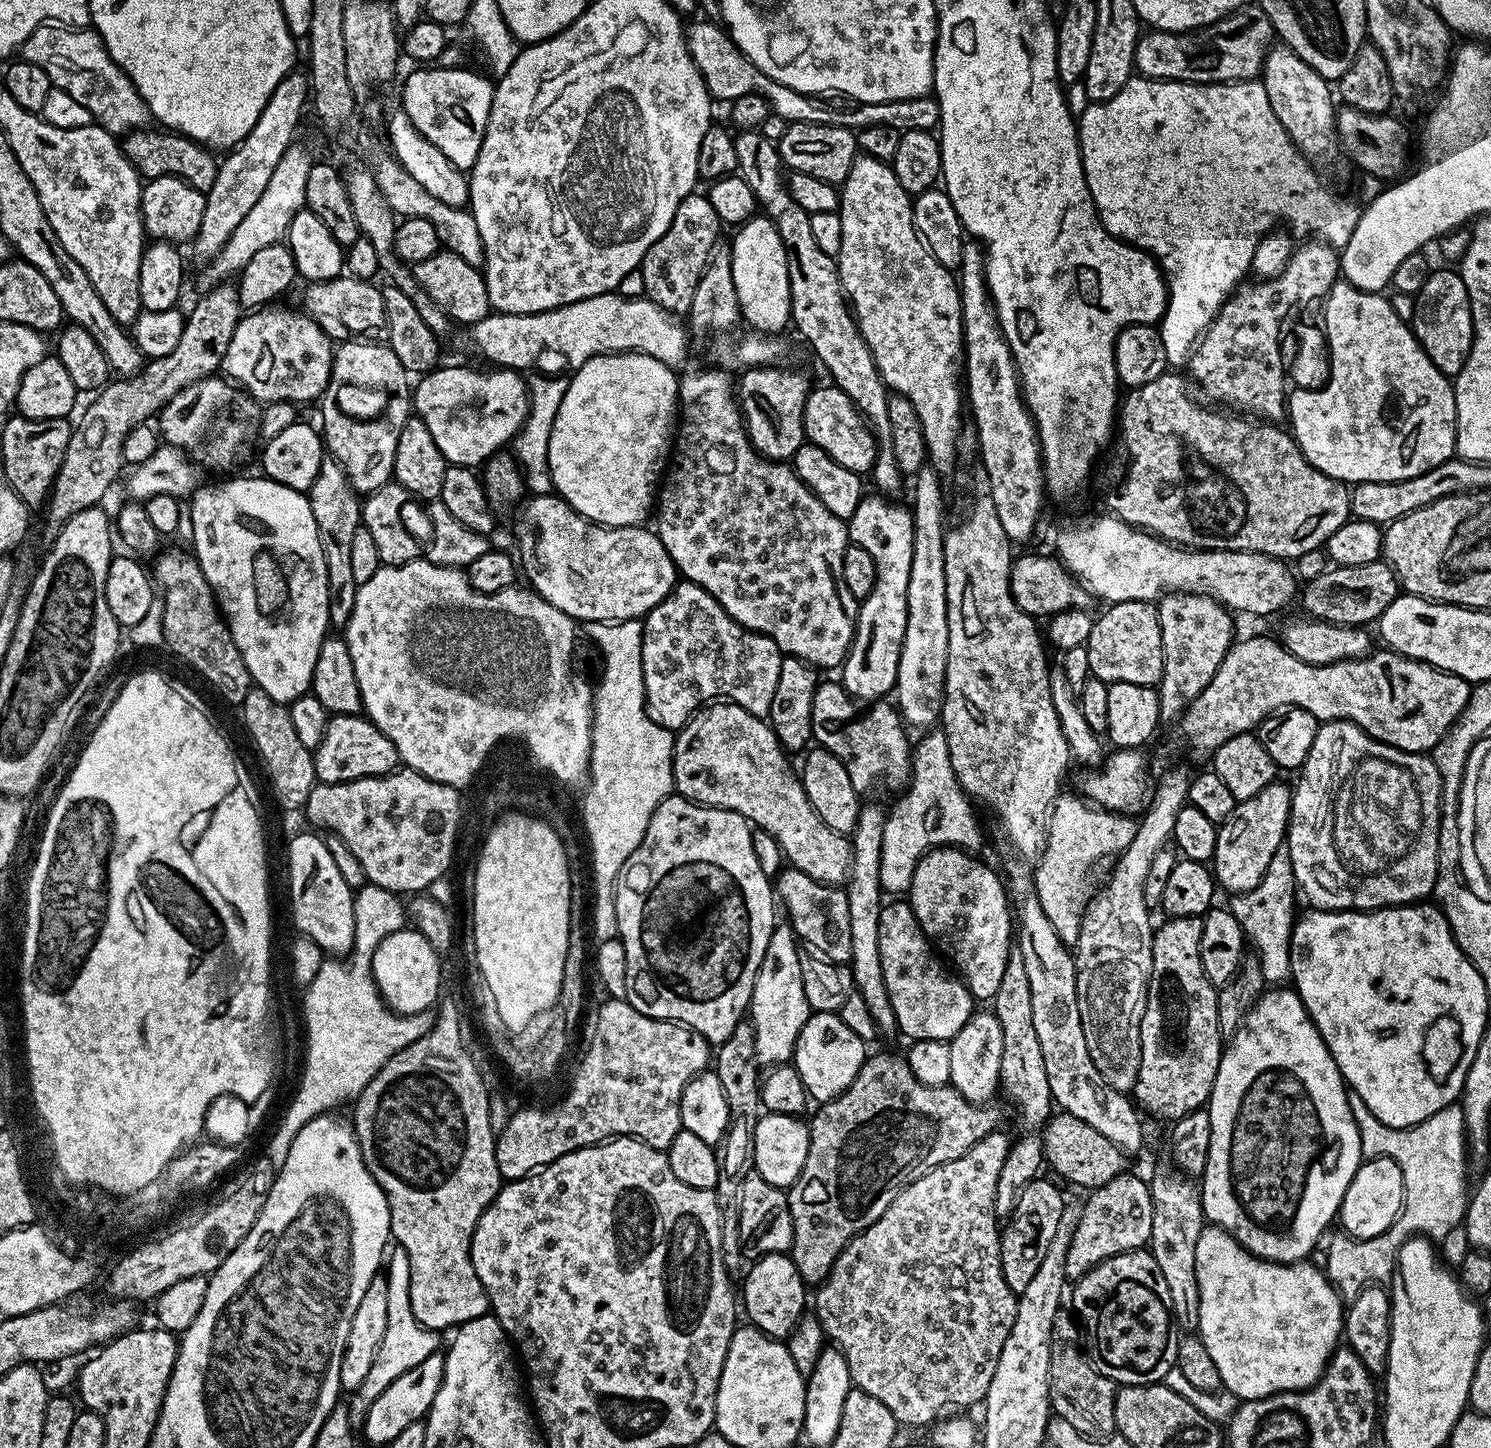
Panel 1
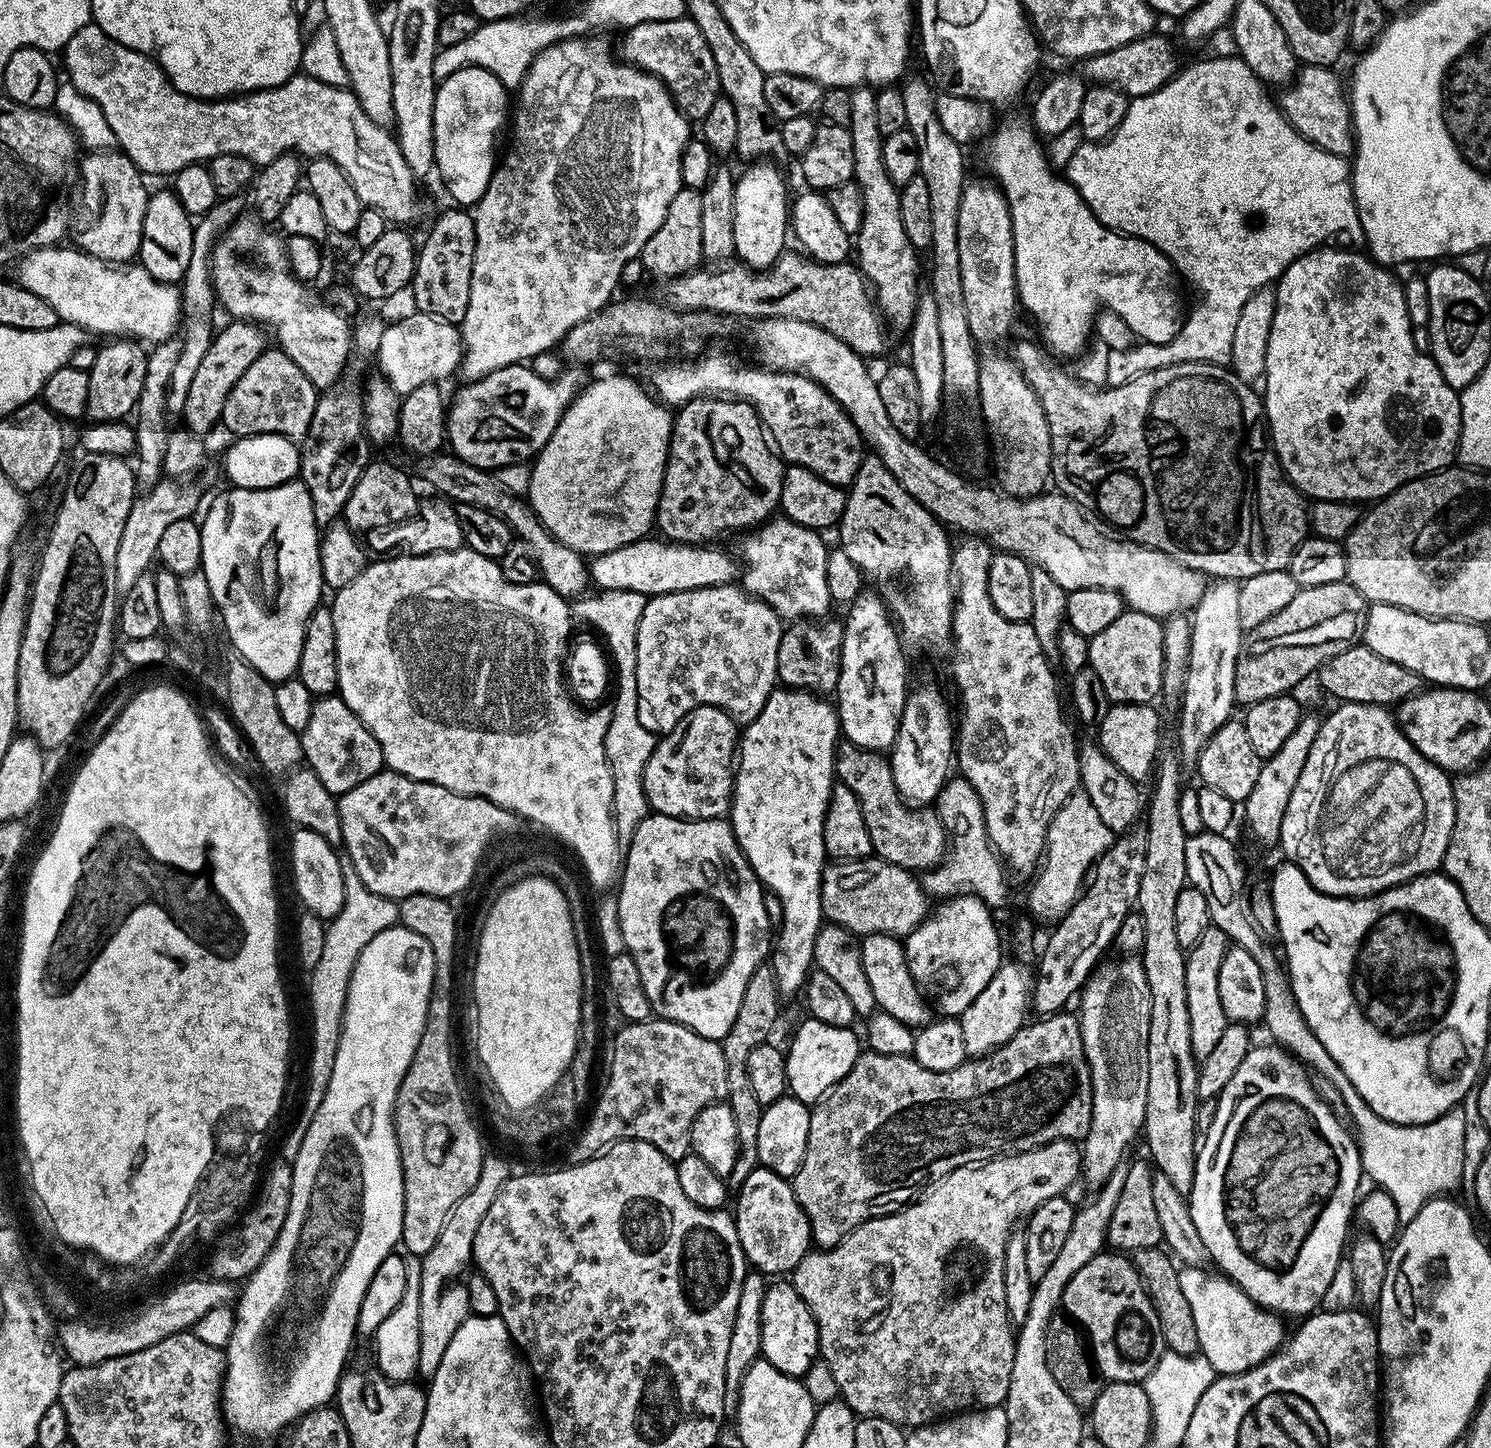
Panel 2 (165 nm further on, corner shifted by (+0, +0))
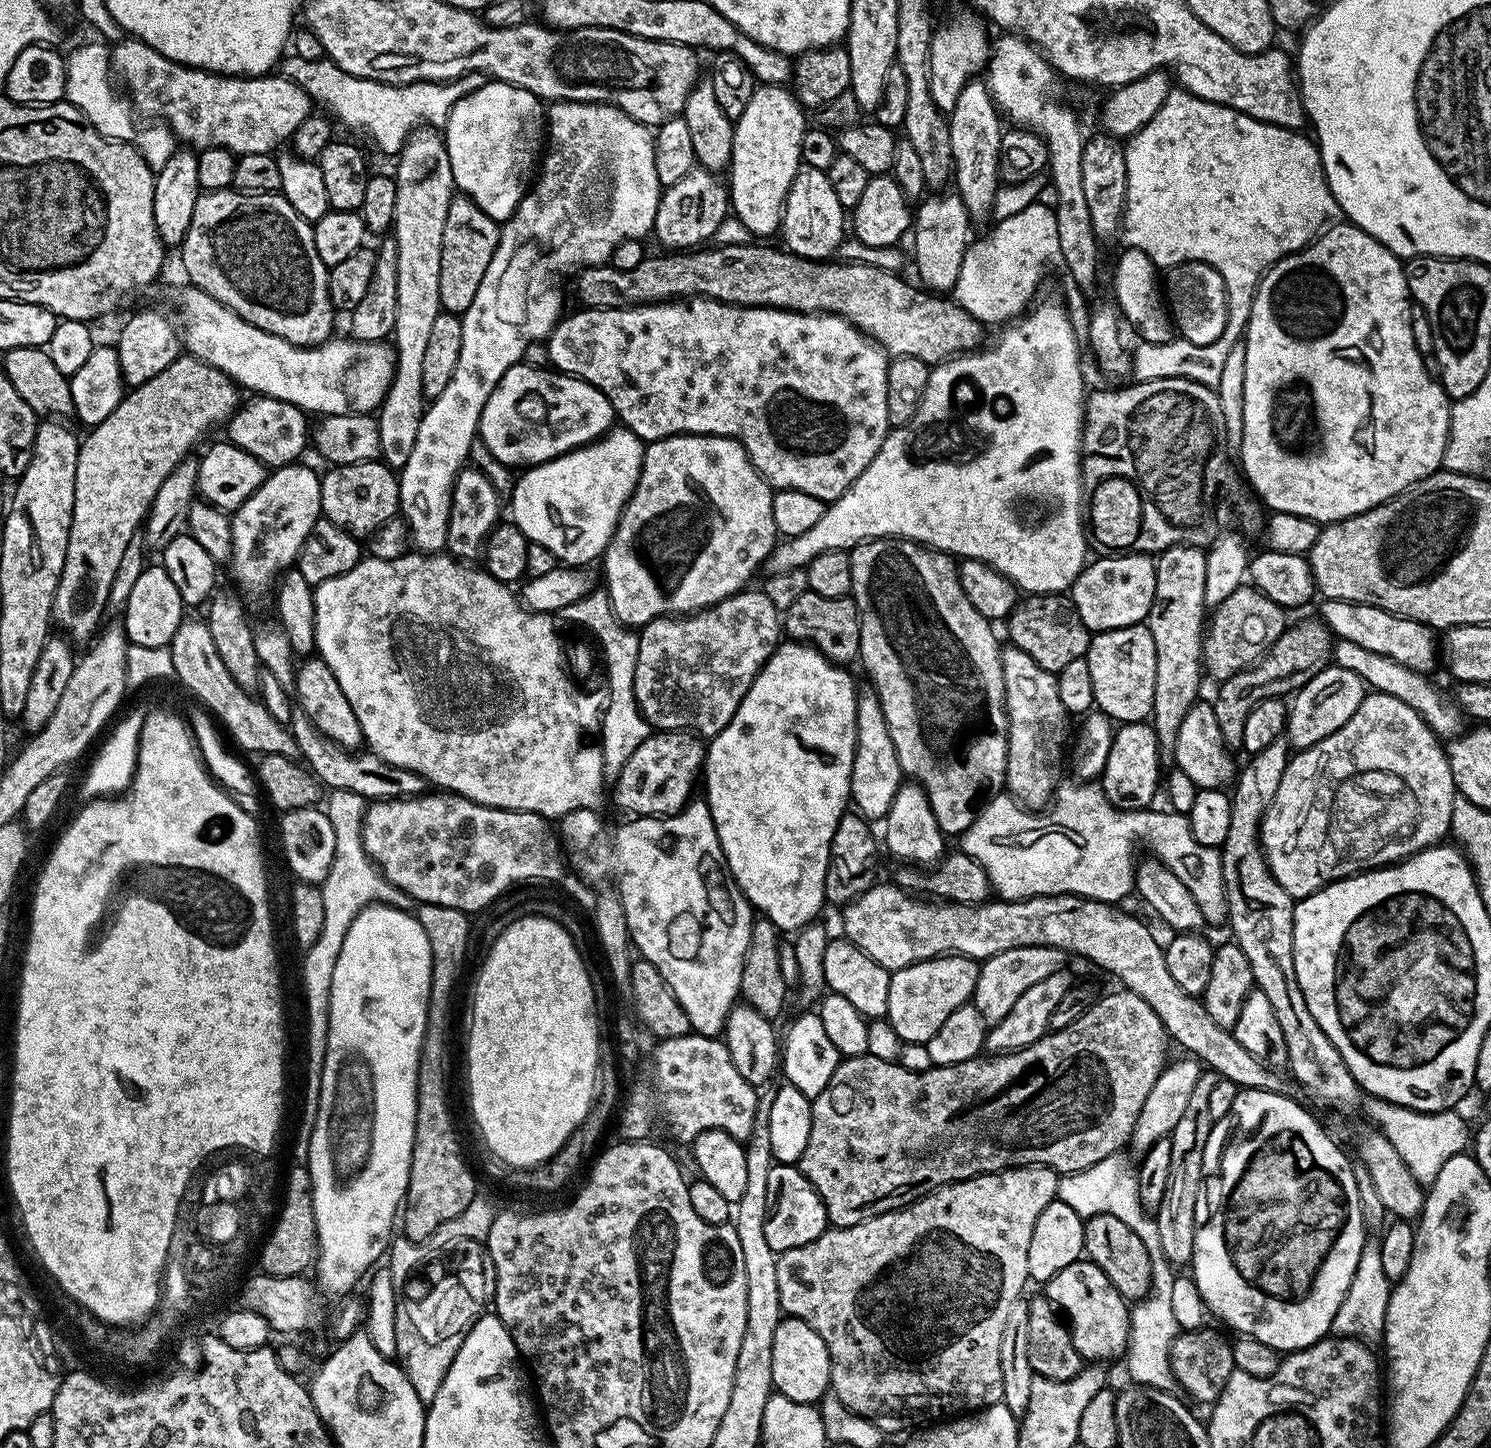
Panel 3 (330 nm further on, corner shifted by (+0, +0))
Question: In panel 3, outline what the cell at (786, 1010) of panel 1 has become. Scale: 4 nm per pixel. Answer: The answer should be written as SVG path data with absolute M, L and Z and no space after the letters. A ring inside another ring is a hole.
M781 642L777 644L776 649L772 652L772 657L764 663L764 669L762 669L762 671L754 678L750 690L746 690L746 698L742 698L742 702L738 706L734 718L730 718L728 725L725 726L717 736L711 737L706 744L706 755L702 769L702 784L705 784L705 786L708 787L708 793L706 793L708 809L712 815L712 821L716 827L716 833L718 834L718 842L724 851L724 857L728 863L728 868L732 871L733 878L736 879L736 885L740 887L741 892L744 893L744 897L746 897L753 909L755 909L763 919L774 922L774 926L779 928L781 933L784 934L788 934L788 932L789 934L795 934L799 932L800 929L806 927L806 925L813 923L813 921L819 917L816 915L819 914L820 907L825 907L826 904L824 887L826 886L826 870L828 869L828 859L830 858L830 842L834 838L834 830L838 826L838 822L844 817L844 813L850 804L850 797L852 794L852 767L854 766L854 754L856 753L856 694L858 691L858 684L855 684L855 682L852 681L852 676L848 671L849 669L847 667L831 664L817 648L813 648L812 645L807 642Z

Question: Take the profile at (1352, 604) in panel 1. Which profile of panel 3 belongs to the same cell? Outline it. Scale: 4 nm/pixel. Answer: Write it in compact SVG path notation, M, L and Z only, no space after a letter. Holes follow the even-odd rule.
M1316 618L1304 620L1293 628L1292 625L1285 627L1278 642L1272 644L1255 666L1223 681L1219 685L1220 697L1213 699L1211 705L1214 718L1218 718L1218 730L1222 730L1222 738L1228 743L1229 749L1241 747L1242 729L1246 726L1250 710L1260 701L1277 699L1299 691L1301 686L1310 682L1310 678L1333 663L1333 645L1334 637L1324 623Z

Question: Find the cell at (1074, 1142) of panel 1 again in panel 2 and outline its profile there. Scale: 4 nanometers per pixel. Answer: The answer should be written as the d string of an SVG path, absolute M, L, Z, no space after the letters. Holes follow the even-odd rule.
M1055 1140L1025 1152L1010 1152L1006 1156L996 1156L993 1160L954 1170L941 1180L935 1181L923 1195L903 1205L899 1210L889 1211L886 1216L873 1216L871 1220L860 1224L846 1239L838 1242L838 1246L827 1250L810 1250L806 1253L802 1262L791 1273L790 1282L798 1290L798 1294L802 1294L814 1318L820 1335L819 1355L826 1362L826 1366L830 1366L830 1374L838 1389L839 1399L849 1404L857 1417L886 1418L886 1422L894 1422L905 1430L931 1424L949 1414L1003 1405L1010 1390L1010 1370L1014 1370L1016 1342L1014 1328L1006 1310L1006 1290L1002 1290L1002 1262L1006 1254L1008 1236L1019 1225L1016 1223L1020 1219L1021 1223L1031 1216L1032 1211L1042 1202L1065 1195L1068 1187L1077 1183L1081 1176L1082 1152L1073 1141Z

